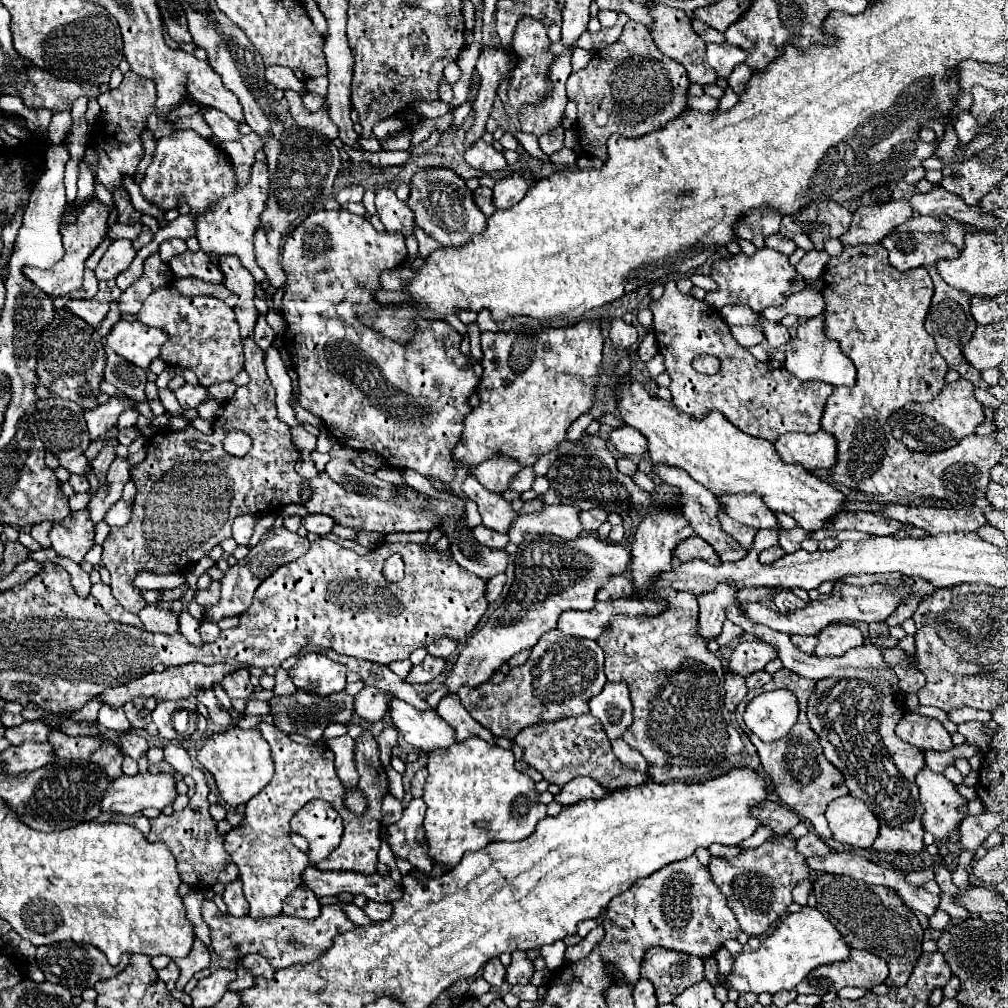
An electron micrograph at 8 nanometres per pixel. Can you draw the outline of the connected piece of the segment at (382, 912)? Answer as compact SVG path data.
M368 902L364 912L372 918L372 920L388 920L390 912L392 912L392 906L390 904L376 904L376 902Z

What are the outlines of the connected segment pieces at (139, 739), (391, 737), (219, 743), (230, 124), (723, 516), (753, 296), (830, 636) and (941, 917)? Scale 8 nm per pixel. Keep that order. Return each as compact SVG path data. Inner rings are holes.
M124 732L124 734L120 734L120 738L118 738L118 748L120 748L120 752L122 752L124 756L130 756L132 760L138 760L142 754L148 752L150 744L148 744L148 740L146 740L144 736L140 736L140 734Z
M384 728L378 736L376 736L376 742L380 746L380 762L384 766L390 766L390 758L392 758L392 748L396 746L396 736L398 736L398 730L396 728Z
M234 726L234 730L226 730L222 734L214 734L198 752L198 762L204 770L208 770L220 792L220 798L230 806L246 804L252 796L256 796L274 776L274 762L270 756L270 746L258 734L258 728L242 730Z
M206 108L202 116L204 116L206 124L212 128L214 138L216 138L218 142L226 142L226 140L236 140L236 138L240 138L240 134L238 134L238 122L230 120L230 118L228 118L226 114L222 114L220 110L216 110L216 108Z
M718 502L718 506L720 506L720 508L718 508L718 520L720 520L722 530L726 530L726 534L730 534L730 536L732 536L734 540L738 540L738 542L754 542L754 536L756 536L758 530L748 528L748 526L744 526L744 524L732 520L732 518L724 512L724 504L722 504L722 502Z
M770 248L756 250L752 256L740 252L730 260L718 260L712 268L712 278L716 280L718 288L707 293L705 301L708 305L721 309L726 304L742 304L750 306L758 314L768 306L782 306L788 296L806 288L806 280L788 262L788 256Z
M834 624L828 626L822 636L818 636L818 644L814 648L814 656L844 656L850 648L862 646L862 632L852 624Z
M938 910L938 912L930 918L930 928L934 928L934 930L944 930L948 924L950 924L950 916L948 916L946 912L942 912L942 910Z

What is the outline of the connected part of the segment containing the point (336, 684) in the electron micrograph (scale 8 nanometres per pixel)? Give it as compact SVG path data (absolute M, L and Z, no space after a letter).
M304 654L290 670L296 688L314 694L332 694L346 688L346 666L330 660L326 654Z

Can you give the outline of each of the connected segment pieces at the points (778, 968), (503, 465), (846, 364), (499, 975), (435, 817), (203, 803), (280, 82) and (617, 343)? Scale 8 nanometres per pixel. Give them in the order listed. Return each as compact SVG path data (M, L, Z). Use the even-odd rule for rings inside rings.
M806 906L796 914L788 914L772 932L768 930L764 938L760 938L758 950L742 950L736 954L732 972L724 976L724 988L736 990L738 994L776 994L780 990L794 990L794 986L802 982L816 966L846 960L848 956L850 948L842 942L838 930L834 930L834 926L822 918L816 908Z
M494 458L494 462L482 462L472 476L478 478L486 490L502 494L520 468L522 466L518 466L518 462L498 462L498 458Z
M824 314L808 318L806 322L798 324L794 340L786 344L786 360L784 368L802 380L822 380L832 386L854 386L856 382L856 366L846 358L836 340L830 340L824 334Z
M498 958L490 960L486 966L484 966L484 972L482 972L482 978L486 982L492 984L492 988L500 988L500 984L504 982L504 976L506 976L506 968L502 966L502 962Z
M468 738L466 742L456 742L454 746L434 750L428 754L428 778L424 784L422 800L426 802L426 842L428 842L428 856L434 864L440 864L446 872L450 872L464 852L468 850L482 850L490 842L506 840L516 842L528 838L534 830L538 820L546 818L546 806L540 804L540 794L534 788L534 780L514 768L514 754L512 750L504 750L500 746L490 746L478 738Z
M168 744L164 748L164 760L180 774L188 774L194 778L196 782L196 794L190 798L190 804L180 810L180 812L172 812L170 816L160 814L156 818L150 820L152 830L148 834L148 842L164 842L166 848L174 854L176 858L176 868L178 874L182 878L182 882L186 882L192 888L210 888L214 882L222 882L228 884L234 878L238 878L238 868L234 866L234 862L230 860L230 856L224 850L224 836L220 836L216 832L216 822L212 820L208 808L208 784L204 780L204 772L200 768L196 768L188 756L188 752L180 746Z
M268 66L268 68L266 68L266 80L272 82L272 84L274 84L276 88L280 88L280 90L294 88L298 94L304 94L304 92L306 92L306 84L304 84L302 80L298 80L290 68Z
M614 318L610 322L610 340L614 348L630 348L638 342L638 332L632 324L626 324L620 318Z

